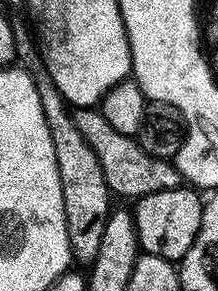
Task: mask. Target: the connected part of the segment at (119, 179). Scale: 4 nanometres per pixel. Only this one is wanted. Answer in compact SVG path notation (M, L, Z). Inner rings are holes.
M97 108L78 109L73 114L77 131L87 141L88 146L95 152L100 167L104 173L104 179L115 198L131 197L137 199L155 193L164 188L162 181L163 162L157 157L150 157L138 146L137 140L131 135L116 131L108 119Z

